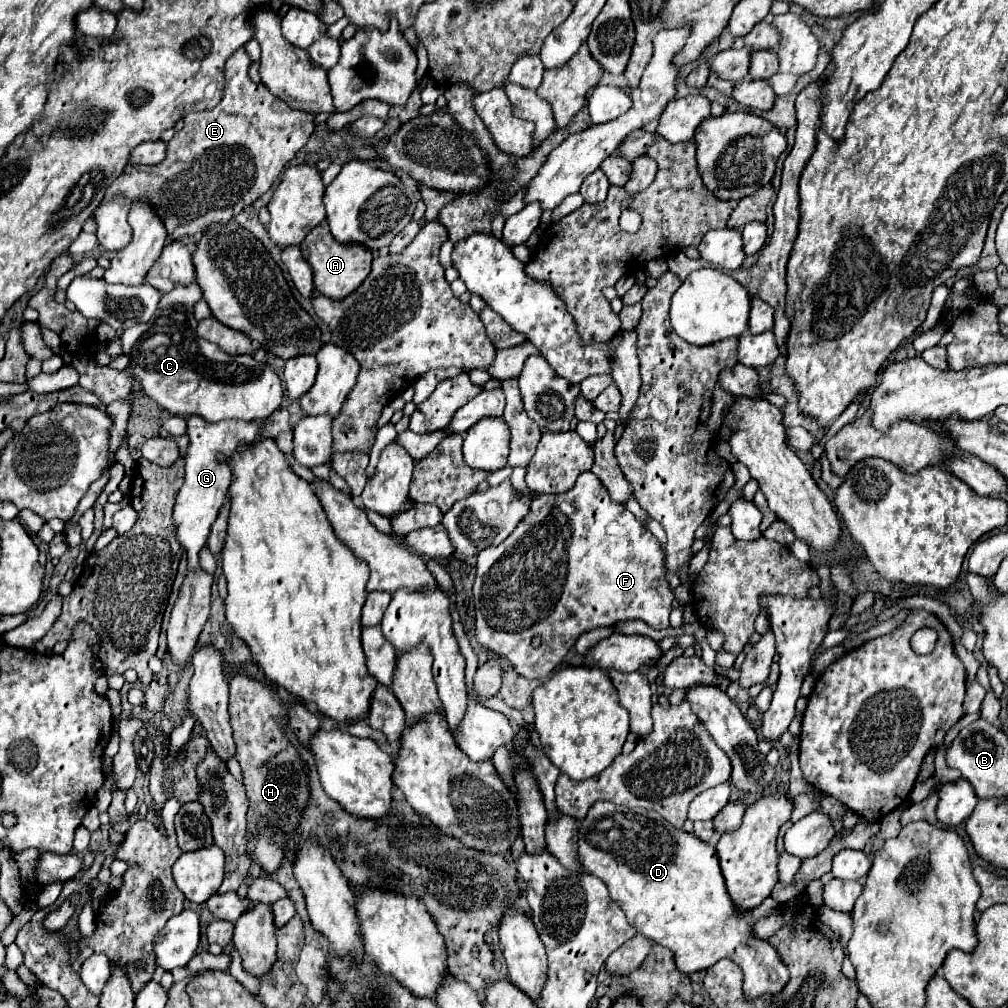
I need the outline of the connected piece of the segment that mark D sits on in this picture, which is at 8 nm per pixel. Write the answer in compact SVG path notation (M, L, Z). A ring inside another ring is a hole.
M596 801L578 827L578 861L584 865L586 871L600 877L608 885L612 901L620 905L620 909L626 913L628 921L638 933L658 945L672 949L676 965L682 973L692 975L728 957L744 971L744 993L748 999L756 999L760 995L774 995L788 983L788 969L780 961L776 949L772 949L772 945L768 945L766 941L756 939L750 929L754 921L774 913L778 901L768 897L754 911L736 913L726 891L716 849L700 841L696 835L672 827L656 811L644 811L638 807L634 813L632 809L626 811L610 801Z

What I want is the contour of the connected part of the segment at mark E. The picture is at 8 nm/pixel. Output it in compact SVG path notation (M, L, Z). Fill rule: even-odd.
M240 47L236 53L230 55L224 67L226 85L222 101L208 111L190 113L184 117L184 129L178 131L166 143L166 159L158 165L126 165L124 173L108 187L104 199L112 199L116 193L124 193L130 201L148 199L156 213L162 217L168 237L174 241L180 237L196 235L204 231L212 223L224 223L236 217L242 209L252 205L260 195L264 195L286 167L290 159L306 145L314 131L314 117L312 113L298 111L288 107L284 101L276 99L266 85L252 83L248 77L250 57Z

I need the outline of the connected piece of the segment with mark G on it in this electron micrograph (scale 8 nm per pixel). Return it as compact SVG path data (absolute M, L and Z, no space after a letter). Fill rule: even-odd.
M190 415L186 435L190 439L184 455L186 463L186 477L184 485L176 497L176 509L174 509L174 521L176 521L176 537L182 543L182 547L188 551L188 569L198 567L198 553L206 545L206 539L210 535L210 527L216 521L216 515L226 499L228 487L232 483L232 469L228 463L220 461L220 455L226 459L236 453L238 445L252 445L260 431L264 427L264 421L260 423L248 423L240 419L228 419L220 423L208 423L202 417Z

